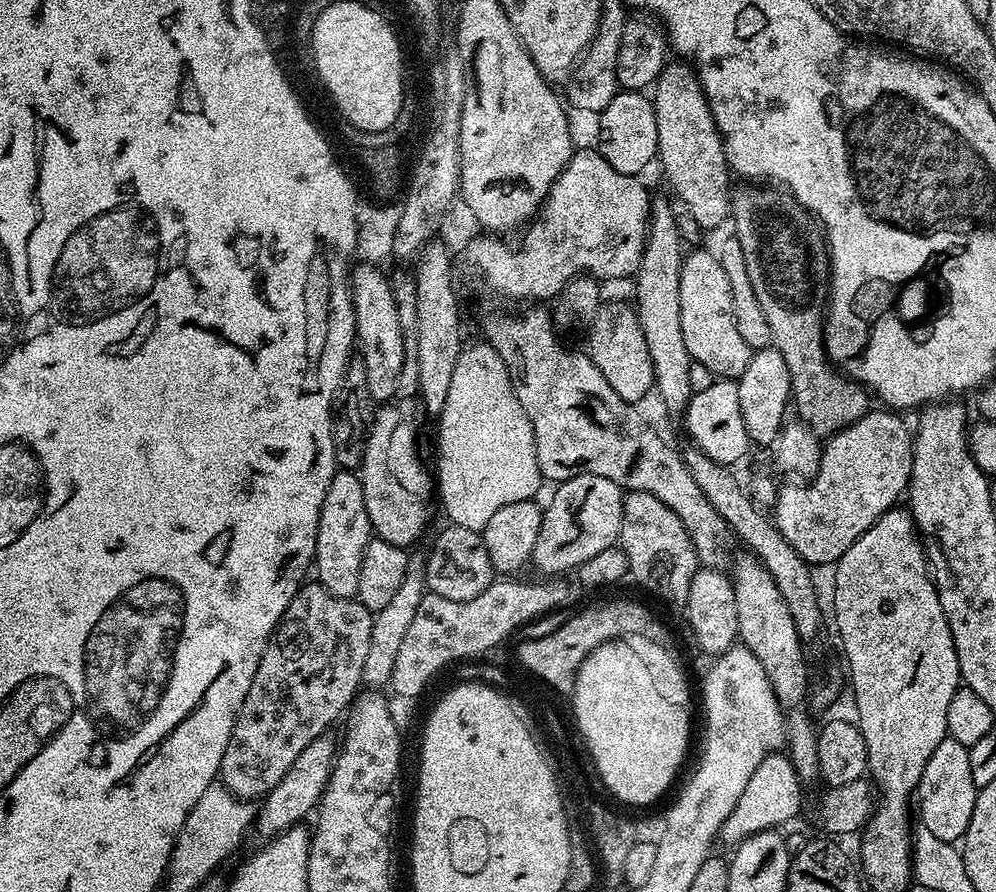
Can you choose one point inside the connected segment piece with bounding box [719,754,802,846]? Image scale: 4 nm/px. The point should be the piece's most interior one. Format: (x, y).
(772, 797)

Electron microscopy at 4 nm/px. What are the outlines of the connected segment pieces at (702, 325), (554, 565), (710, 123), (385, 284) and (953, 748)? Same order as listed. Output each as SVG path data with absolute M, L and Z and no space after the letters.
M692 250L680 261L678 298L682 298L682 338L693 360L702 362L713 377L736 380L750 366L753 348L746 346L734 318L734 298L730 294L730 278L722 270L715 251Z
M578 474L557 483L555 488L552 501L544 508L542 530L538 530L538 542L531 558L531 563L548 578L566 574L562 572L571 573L619 541L626 495L619 484L598 474Z
M680 58L669 59L650 99L658 122L658 164L664 167L668 184L676 191L675 199L686 202L690 218L698 222L701 230L722 227L730 216L728 156L695 67Z
M360 262L350 272L352 285L352 305L354 306L354 322L358 341L358 359L366 366L366 386L370 386L373 401L388 402L396 396L398 374L402 374L402 358L406 358L406 342L402 338L402 321L398 319L398 306L392 293L392 282L375 264Z
M945 736L942 742L938 742L938 747L934 754L930 754L922 770L918 789L919 823L946 843L955 845L963 841L970 826L970 814L974 814L977 791L974 779L971 778L969 748L952 736Z

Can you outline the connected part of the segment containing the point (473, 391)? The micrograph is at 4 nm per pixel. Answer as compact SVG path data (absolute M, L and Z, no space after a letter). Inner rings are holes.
M487 342L479 343L472 344L469 348L467 345L461 351L458 362L454 366L454 374L450 374L450 392L446 394L446 406L438 417L438 423L440 423L440 457L436 460L436 468L434 467L434 484L438 489L438 504L440 500L445 514L449 516L448 520L458 527L466 527L468 530L483 533L486 522L490 522L490 518L497 510L502 510L502 506L507 506L509 502L522 502L523 500L533 499L537 495L535 492L539 490L540 484L542 485L542 477L540 467L536 461L536 447L534 446L532 427L514 394L510 374L506 370L502 358L494 351L491 344Z

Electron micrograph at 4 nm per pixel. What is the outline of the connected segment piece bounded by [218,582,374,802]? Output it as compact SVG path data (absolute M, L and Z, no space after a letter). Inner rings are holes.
M319 582L301 584L298 594L294 594L290 606L286 606L282 618L276 623L276 629L273 630L272 637L268 639L268 645L258 662L258 670L254 674L254 682L250 682L250 690L246 694L246 702L242 702L242 710L236 716L234 730L230 734L230 738L226 740L226 750L222 754L218 776L224 787L230 789L239 800L256 802L266 797L268 793L274 790L278 782L281 782L282 778L286 776L287 770L293 765L298 754L301 754L302 750L305 750L306 746L314 739L327 733L332 728L330 727L331 724L340 715L341 719L349 711L349 705L362 686L363 668L366 666L366 654L369 653L370 647L373 615L373 612L366 606L362 606L359 600L355 598L351 600L338 598L334 594L330 594L330 590L326 590Z

